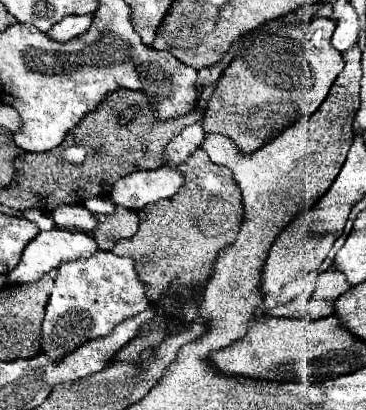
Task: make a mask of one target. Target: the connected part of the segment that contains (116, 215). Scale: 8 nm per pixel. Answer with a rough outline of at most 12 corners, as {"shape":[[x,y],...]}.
{"shape":[[115,206],[113,214],[95,214],[95,242],[111,250],[117,240],[139,228],[135,210]]}

